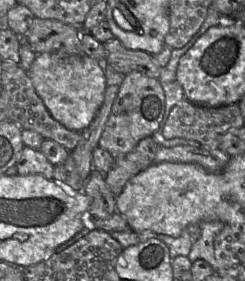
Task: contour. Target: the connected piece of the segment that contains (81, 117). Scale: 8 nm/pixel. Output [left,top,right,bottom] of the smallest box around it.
[28,52,106,132]

